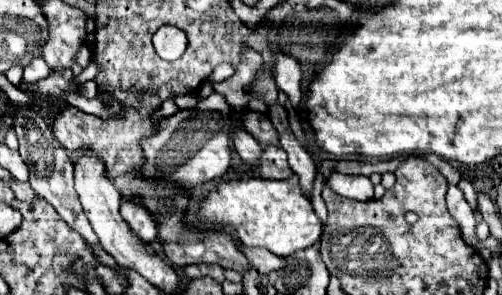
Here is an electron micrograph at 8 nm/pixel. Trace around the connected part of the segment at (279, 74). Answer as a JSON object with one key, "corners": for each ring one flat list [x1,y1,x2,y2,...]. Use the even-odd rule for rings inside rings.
{"corners":[[280,48,274,50,274,78,280,90,284,90,292,102,294,108,300,106,302,100,302,90,300,90,300,80,302,80,302,68,300,62,292,56,284,56]]}

